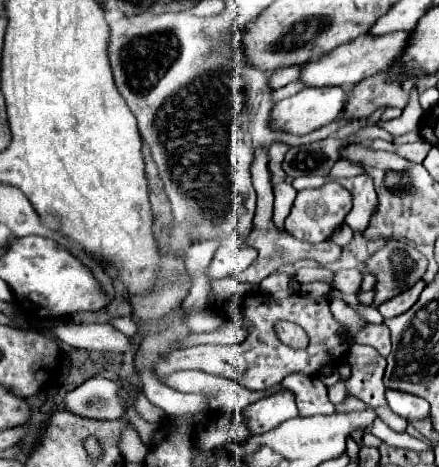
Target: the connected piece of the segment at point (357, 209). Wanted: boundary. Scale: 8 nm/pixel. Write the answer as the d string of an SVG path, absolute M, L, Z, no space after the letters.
M358 175L352 179L336 179L336 181L354 195L354 213L346 215L344 219L346 225L350 225L354 231L364 231L374 213L374 207L378 205L374 185L370 183L370 175Z

